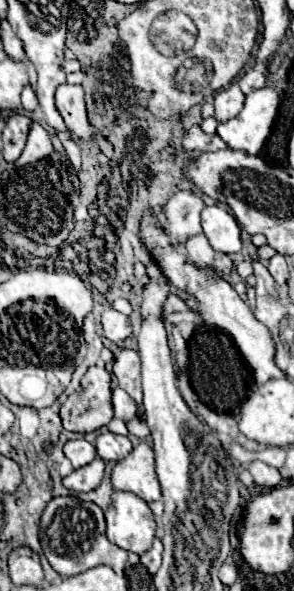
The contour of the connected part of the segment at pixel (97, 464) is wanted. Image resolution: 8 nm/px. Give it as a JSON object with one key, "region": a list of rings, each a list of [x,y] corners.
{"region":[[[94,458],[90,464],[74,470],[70,476],[62,480],[62,484],[72,492],[90,492],[98,488],[104,476],[104,462],[100,458]]]}

